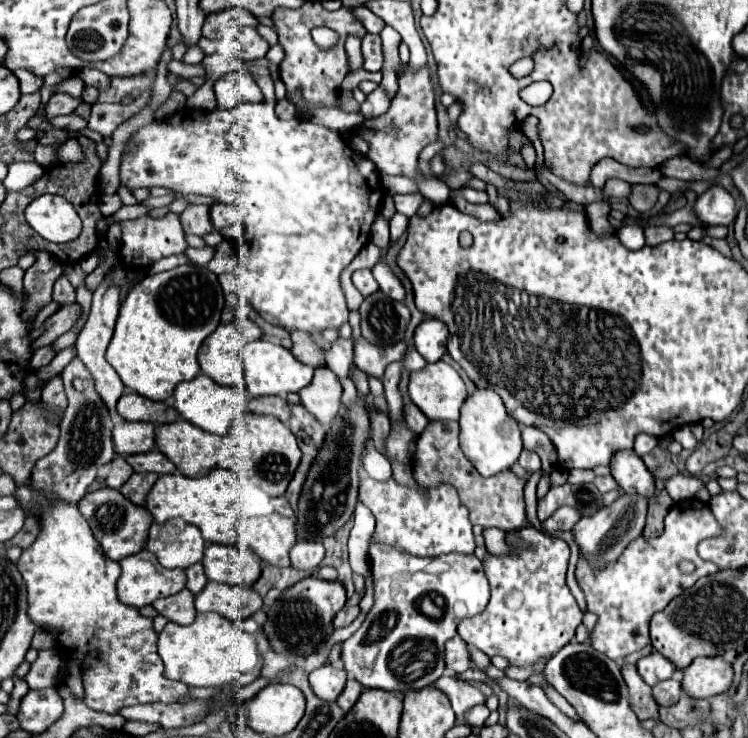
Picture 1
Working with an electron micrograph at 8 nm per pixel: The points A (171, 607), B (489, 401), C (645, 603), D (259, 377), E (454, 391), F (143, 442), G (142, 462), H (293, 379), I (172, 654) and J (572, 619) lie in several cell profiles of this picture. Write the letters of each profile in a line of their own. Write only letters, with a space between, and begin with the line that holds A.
A
B
C
D H
E
F
G
I
J

